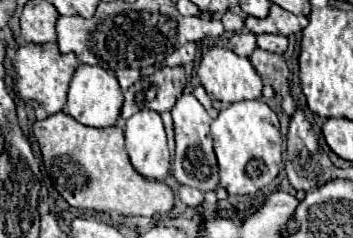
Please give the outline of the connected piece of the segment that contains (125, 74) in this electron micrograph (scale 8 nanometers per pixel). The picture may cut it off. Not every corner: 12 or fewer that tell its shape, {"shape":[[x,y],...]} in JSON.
{"shape":[[118,69],[118,79],[122,91],[134,85],[140,78],[136,69]]}

